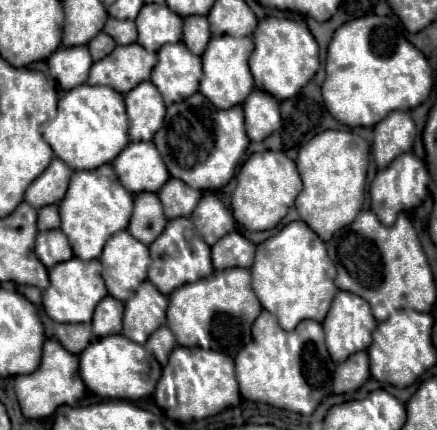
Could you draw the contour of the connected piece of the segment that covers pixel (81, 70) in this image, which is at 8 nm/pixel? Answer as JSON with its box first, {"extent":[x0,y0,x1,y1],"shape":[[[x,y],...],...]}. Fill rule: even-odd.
{"extent":[47,46,93,90],"shape":[[[61,46],[57,48],[57,52],[53,52],[47,64],[49,64],[49,74],[59,82],[59,86],[63,90],[71,90],[87,82],[93,58],[87,46],[77,46],[77,48]]]}

